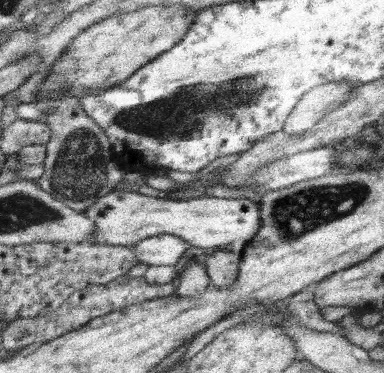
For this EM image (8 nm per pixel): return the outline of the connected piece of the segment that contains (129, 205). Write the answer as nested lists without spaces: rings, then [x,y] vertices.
[[[115,190],[89,206],[84,211],[97,225],[97,234],[91,238],[91,242],[107,245],[119,245],[133,247],[142,240],[162,234],[173,234],[185,239],[190,245],[197,248],[226,249],[229,244],[241,241],[243,244],[255,240],[259,230],[263,228],[261,219],[260,202],[249,198],[217,198],[215,196],[202,196],[191,200],[175,200],[170,198],[153,198],[134,191]]]

